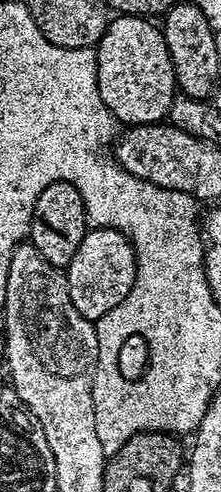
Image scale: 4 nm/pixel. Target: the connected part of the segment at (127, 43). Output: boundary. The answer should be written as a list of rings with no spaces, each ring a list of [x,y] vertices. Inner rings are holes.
[[[114,16],[95,46],[99,95],[118,122],[129,127],[164,122],[178,92],[164,32],[153,25],[144,17]]]

